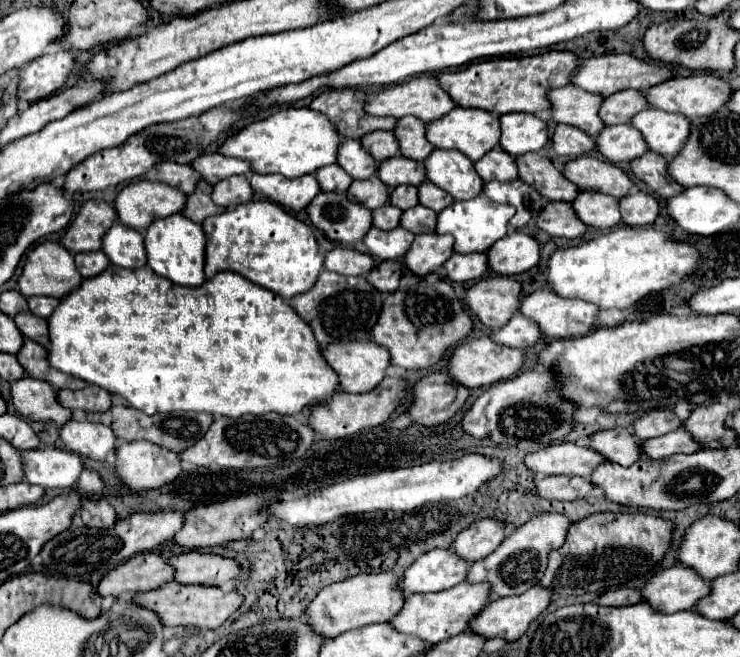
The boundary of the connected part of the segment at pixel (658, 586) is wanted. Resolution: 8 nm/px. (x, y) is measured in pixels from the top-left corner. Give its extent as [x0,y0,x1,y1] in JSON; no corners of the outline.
[640,565,710,613]

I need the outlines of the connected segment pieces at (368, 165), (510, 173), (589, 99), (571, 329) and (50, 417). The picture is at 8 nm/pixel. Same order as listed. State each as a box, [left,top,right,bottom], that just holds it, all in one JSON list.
[[336,139,376,179],[476,147,518,181],[546,85,604,137],[518,289,598,339],[10,377,72,425]]

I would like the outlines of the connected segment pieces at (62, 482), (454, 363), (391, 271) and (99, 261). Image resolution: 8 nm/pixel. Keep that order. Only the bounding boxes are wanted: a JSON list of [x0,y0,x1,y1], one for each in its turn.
[[20,447,84,489],[446,337,522,389],[366,261,402,293],[74,251,110,277]]

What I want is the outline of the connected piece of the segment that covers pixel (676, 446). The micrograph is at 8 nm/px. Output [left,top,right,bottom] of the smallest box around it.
[642,429,700,459]

